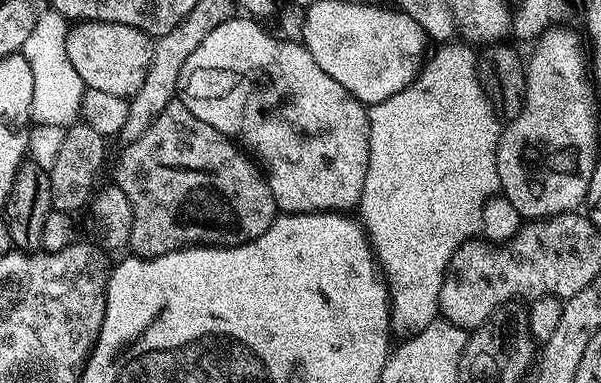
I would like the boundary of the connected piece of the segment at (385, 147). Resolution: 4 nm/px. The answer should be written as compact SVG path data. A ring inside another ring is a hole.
M456 44L440 45L438 47L439 51L437 51L435 55L432 53L430 57L424 61L423 69L420 70L419 75L415 77L408 86L401 88L401 92L397 92L393 96L389 96L389 100L381 100L380 102L374 103L374 105L367 110L367 127L369 128L369 168L365 172L365 184L363 185L361 196L359 197L357 214L360 214L358 214L358 217L361 219L364 229L367 231L367 236L371 240L371 249L375 251L375 256L381 267L382 273L385 275L386 281L389 283L389 289L391 291L391 328L400 339L412 338L417 332L421 332L425 328L429 328L429 324L440 317L439 297L441 296L441 284L443 283L443 275L447 272L447 266L451 262L451 257L455 255L459 248L466 245L467 242L472 241L472 239L482 231L483 225L481 224L481 214L483 209L491 198L496 197L496 195L500 193L499 177L497 176L497 144L499 143L499 135L501 133L501 120L495 115L495 109L492 108L491 102L487 99L485 92L483 91L483 85L479 79L479 64L477 61L476 51L471 51L474 49L467 44L462 44L463 46L455 45Z

